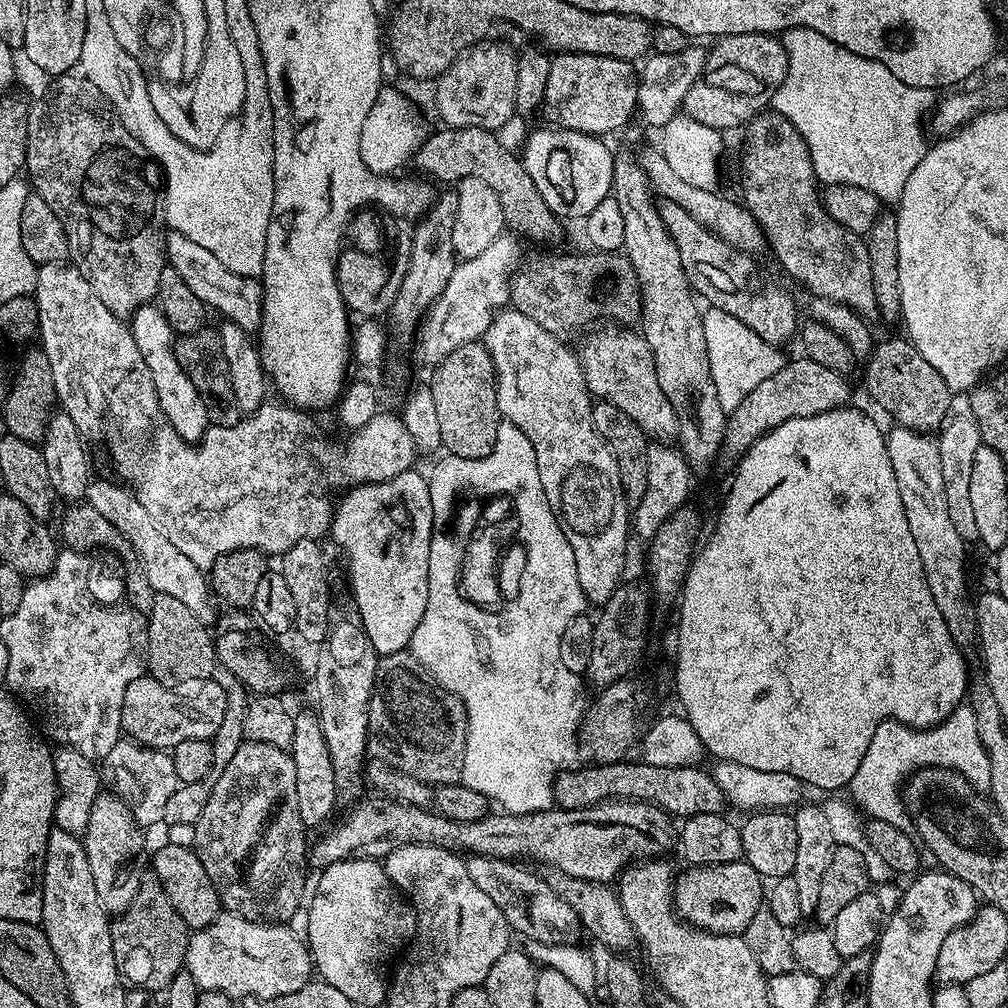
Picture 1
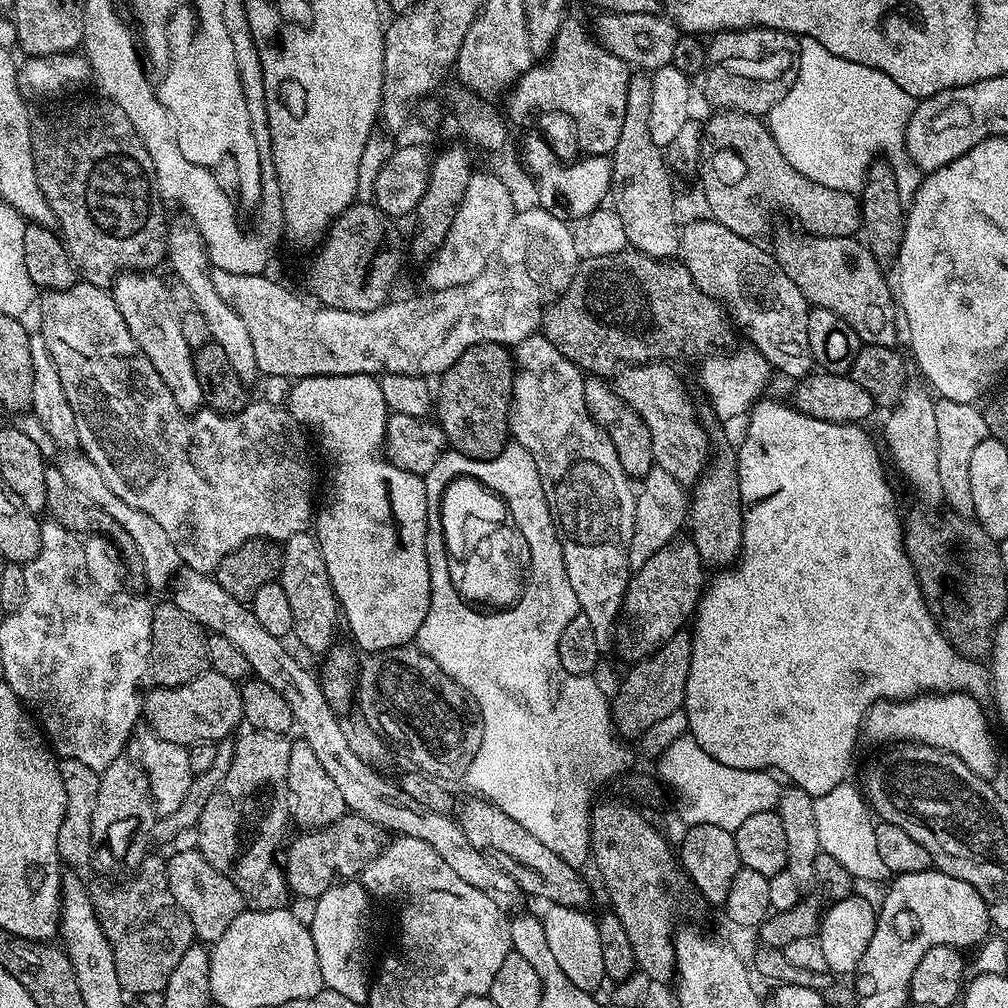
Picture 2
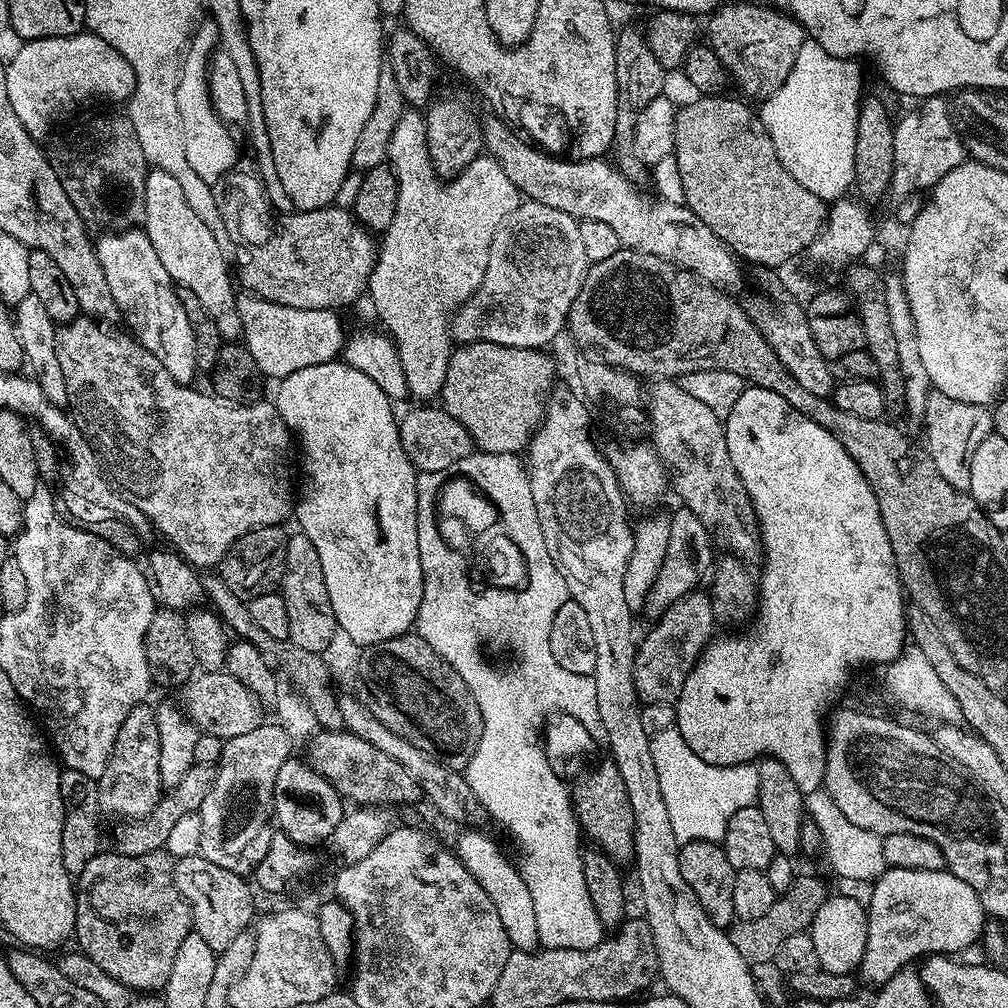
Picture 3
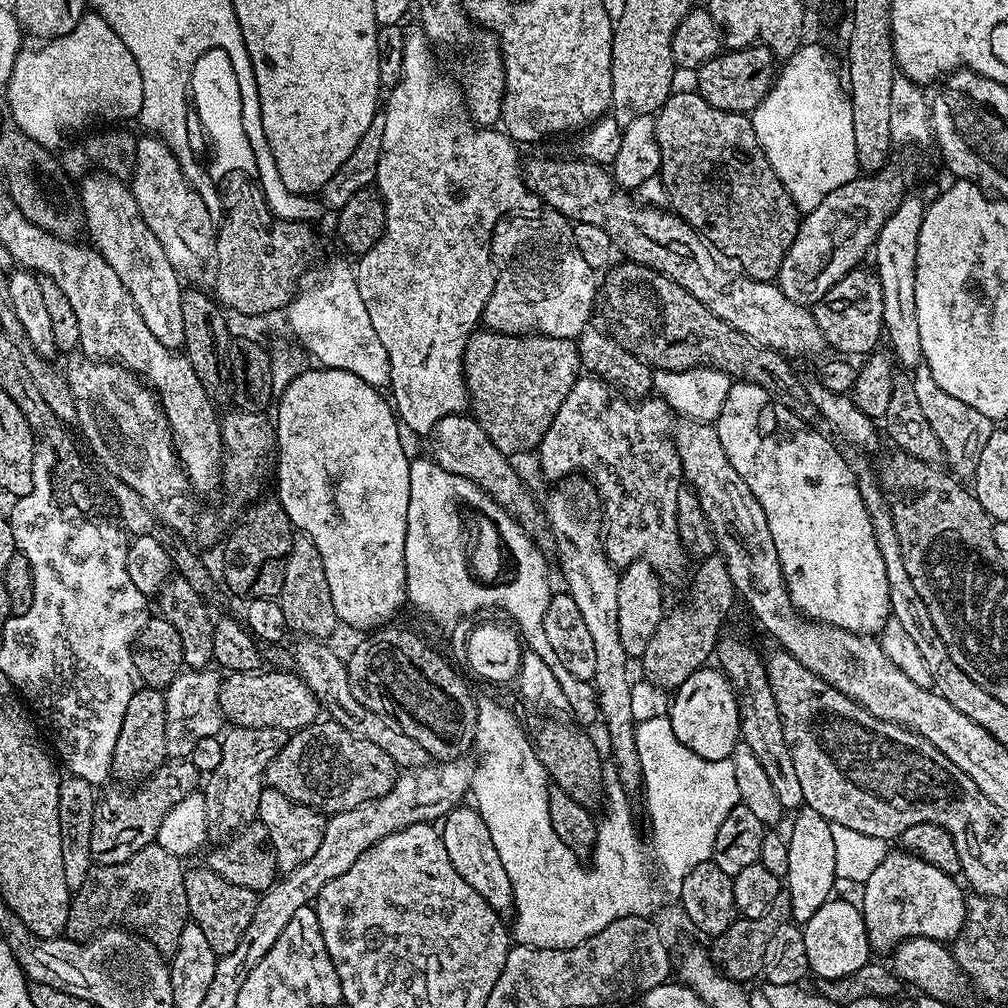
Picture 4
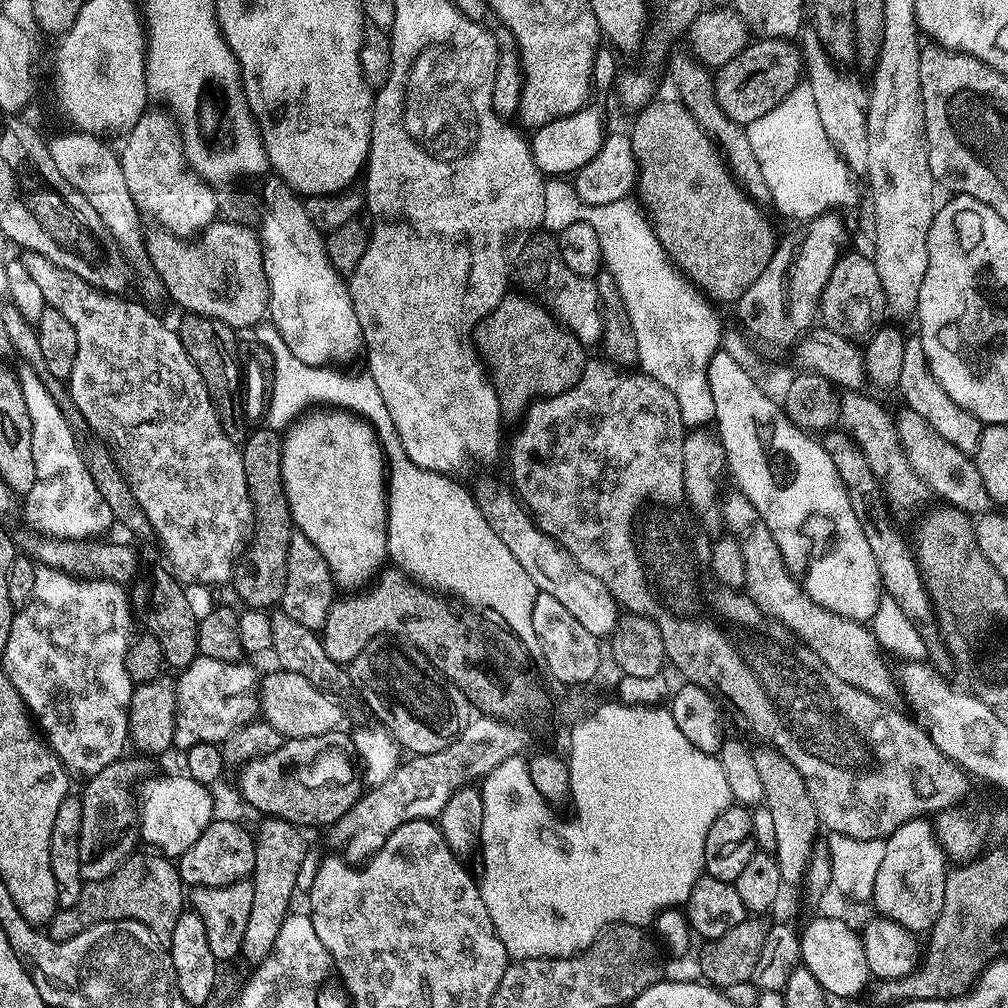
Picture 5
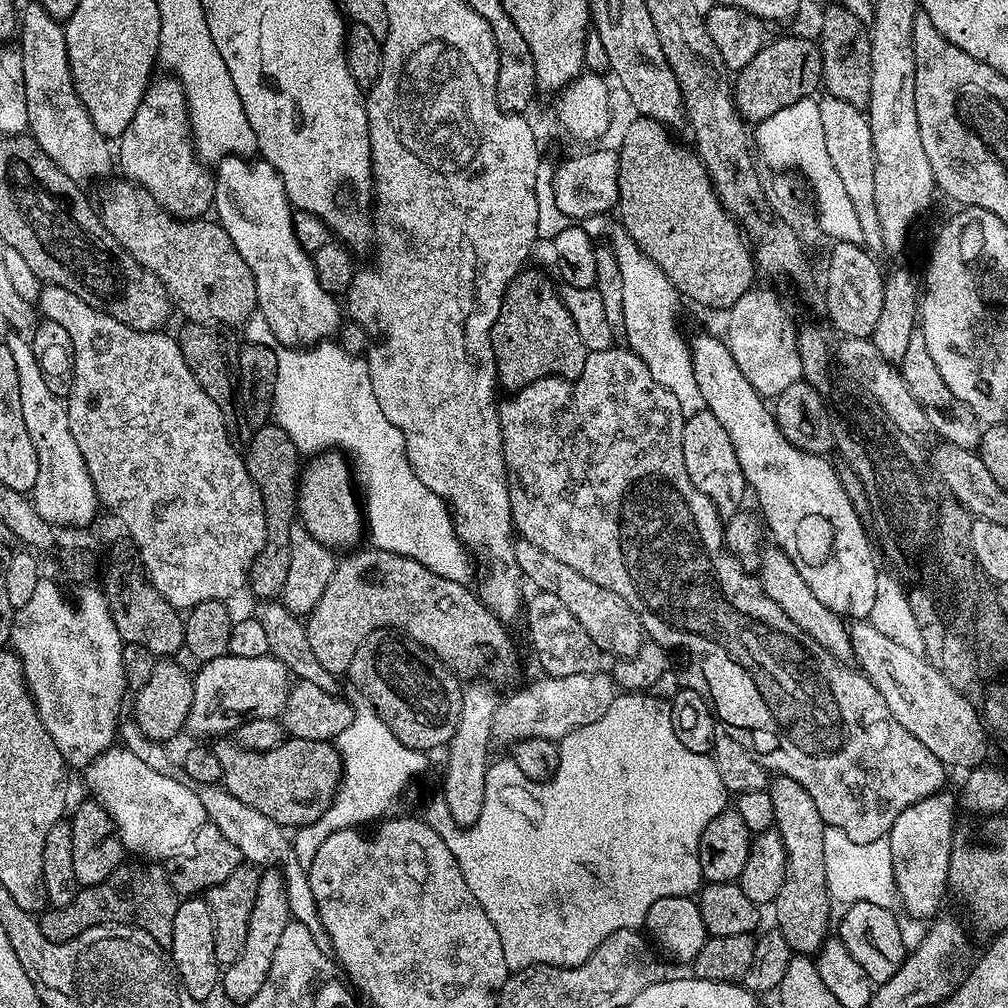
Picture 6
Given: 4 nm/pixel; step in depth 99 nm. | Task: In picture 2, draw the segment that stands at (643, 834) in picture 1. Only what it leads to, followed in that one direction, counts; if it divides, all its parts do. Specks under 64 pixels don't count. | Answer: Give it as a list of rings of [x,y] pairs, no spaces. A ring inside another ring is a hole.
[[[346,814],[325,828],[314,828],[301,831],[287,845],[282,856],[284,877],[288,883],[288,891],[293,897],[301,896],[307,902],[314,902],[330,886],[337,883],[338,878],[356,878],[364,871],[364,867],[384,848],[386,833],[361,816]]]

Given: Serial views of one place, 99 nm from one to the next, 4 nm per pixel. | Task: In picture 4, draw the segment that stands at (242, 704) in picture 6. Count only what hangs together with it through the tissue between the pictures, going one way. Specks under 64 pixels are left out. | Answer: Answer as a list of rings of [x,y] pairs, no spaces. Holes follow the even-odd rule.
[[[181,670],[174,682],[170,682],[168,687],[163,689],[166,702],[166,750],[171,759],[183,760],[191,757],[194,745],[201,738],[221,735],[226,721],[220,712],[220,682],[221,677],[215,676],[212,670]]]

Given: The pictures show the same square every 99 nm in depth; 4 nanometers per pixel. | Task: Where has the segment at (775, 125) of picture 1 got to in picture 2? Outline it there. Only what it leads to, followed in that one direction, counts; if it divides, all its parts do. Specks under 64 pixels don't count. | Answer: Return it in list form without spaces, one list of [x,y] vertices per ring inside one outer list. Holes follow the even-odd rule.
[[[803,230],[795,231],[777,234],[774,255],[782,270],[786,270],[786,278],[802,290],[809,305],[834,310],[858,334],[861,345],[896,348],[898,300],[874,254],[851,236],[813,236]]]

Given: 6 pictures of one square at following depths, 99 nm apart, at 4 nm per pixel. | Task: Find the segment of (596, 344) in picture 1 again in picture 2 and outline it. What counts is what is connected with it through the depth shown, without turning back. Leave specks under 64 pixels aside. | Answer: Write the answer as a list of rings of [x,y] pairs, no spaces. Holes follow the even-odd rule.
[[[668,362],[624,366],[615,373],[614,387],[619,396],[646,422],[650,430],[655,467],[666,470],[680,484],[695,485],[708,467],[710,444],[708,432],[696,417],[696,408],[680,382],[680,376]]]

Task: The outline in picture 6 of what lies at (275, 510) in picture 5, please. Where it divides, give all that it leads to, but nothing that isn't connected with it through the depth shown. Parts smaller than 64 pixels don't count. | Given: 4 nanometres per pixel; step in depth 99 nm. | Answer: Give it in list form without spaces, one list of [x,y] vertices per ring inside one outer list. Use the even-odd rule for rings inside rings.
[[[275,422],[259,425],[253,432],[256,433],[249,438],[248,449],[245,447],[242,455],[250,478],[256,483],[258,490],[262,494],[262,506],[266,510],[266,542],[248,573],[247,587],[250,589],[250,592],[252,588],[256,598],[271,600],[283,593],[286,586],[286,573],[290,570],[290,530],[298,520],[298,501],[300,498],[299,475],[302,471],[302,453],[293,442],[292,436],[286,434],[286,430],[282,430]]]

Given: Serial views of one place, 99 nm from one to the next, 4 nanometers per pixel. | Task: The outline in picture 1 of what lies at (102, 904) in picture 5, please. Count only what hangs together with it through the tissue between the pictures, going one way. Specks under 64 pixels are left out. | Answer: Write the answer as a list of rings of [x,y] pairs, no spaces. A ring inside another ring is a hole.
[[[155,874],[145,875],[138,886],[138,894],[134,894],[134,902],[130,902],[128,909],[115,917],[111,925],[114,962],[120,971],[120,979],[132,988],[163,993],[185,967],[190,935],[186,922],[182,922],[182,914],[174,910],[164,883]]]

